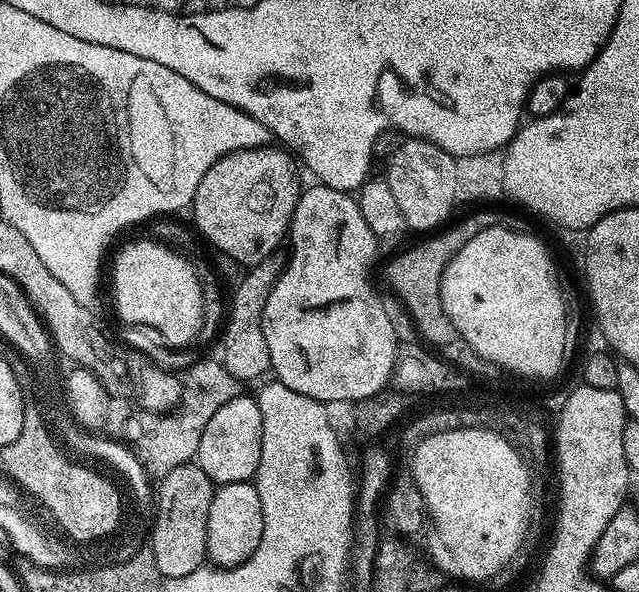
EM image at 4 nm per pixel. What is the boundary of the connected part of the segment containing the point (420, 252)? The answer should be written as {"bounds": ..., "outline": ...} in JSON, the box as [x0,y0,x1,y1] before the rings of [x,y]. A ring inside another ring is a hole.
{"bounds":[386,211,518,349],"outline":[[[478,211],[475,215],[460,220],[455,227],[447,226],[423,238],[426,239],[423,243],[418,243],[415,247],[400,252],[387,265],[386,279],[390,282],[391,289],[398,294],[398,299],[406,306],[406,311],[410,314],[415,329],[427,339],[422,338],[431,348],[444,349],[453,339],[459,338],[458,330],[452,325],[448,313],[444,313],[444,301],[442,300],[442,278],[448,261],[452,261],[452,257],[460,249],[464,249],[464,245],[468,245],[468,241],[472,241],[476,233],[489,227],[517,228],[518,226],[517,217],[509,215],[506,211]]]}

